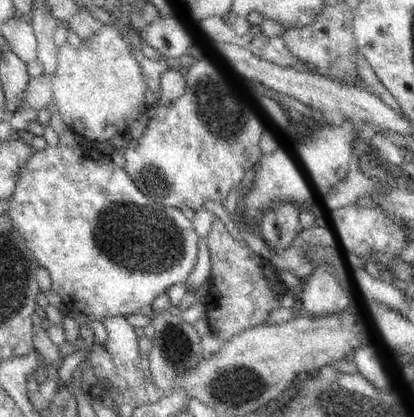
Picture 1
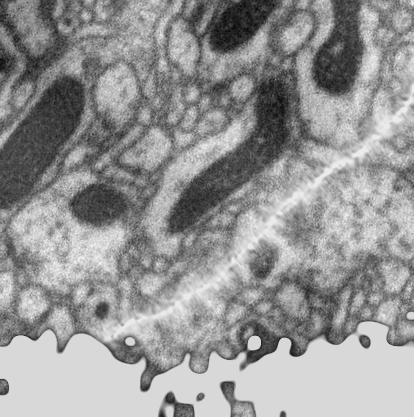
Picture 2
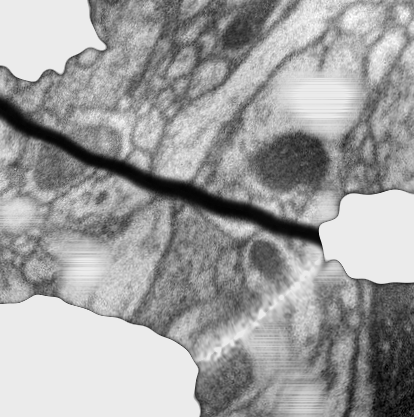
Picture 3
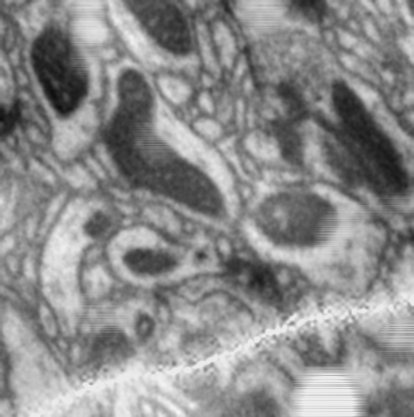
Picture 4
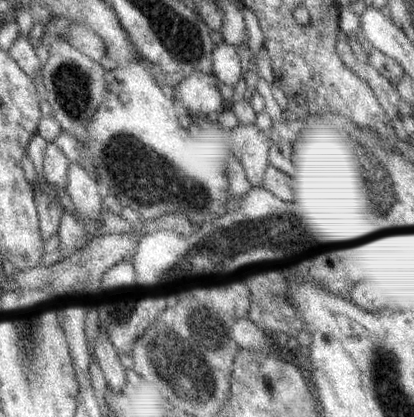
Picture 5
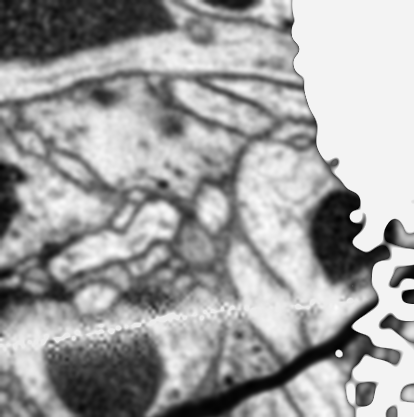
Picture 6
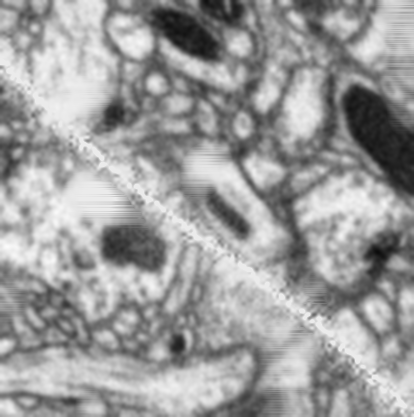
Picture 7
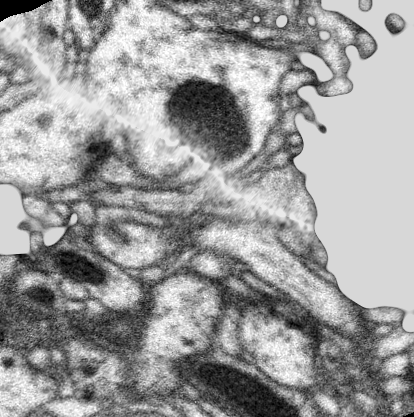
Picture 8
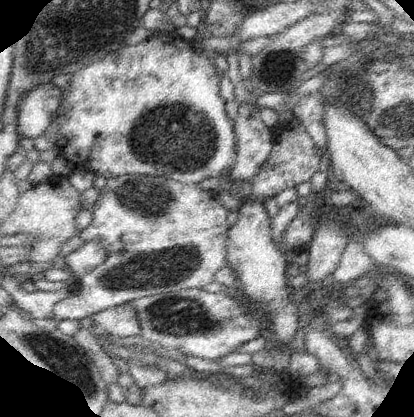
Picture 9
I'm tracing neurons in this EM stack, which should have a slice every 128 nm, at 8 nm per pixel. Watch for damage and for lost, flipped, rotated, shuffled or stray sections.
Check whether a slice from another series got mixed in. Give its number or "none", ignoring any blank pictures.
6

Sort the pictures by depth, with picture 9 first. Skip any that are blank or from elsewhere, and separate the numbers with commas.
9, 1, 8, 7, 2, 4, 5, 3

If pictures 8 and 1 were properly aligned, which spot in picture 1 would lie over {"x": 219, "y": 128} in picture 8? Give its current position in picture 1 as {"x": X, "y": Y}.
{"x": 144, "y": 240}

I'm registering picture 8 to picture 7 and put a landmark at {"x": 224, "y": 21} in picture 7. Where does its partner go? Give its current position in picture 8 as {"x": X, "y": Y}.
{"x": 53, "y": 287}

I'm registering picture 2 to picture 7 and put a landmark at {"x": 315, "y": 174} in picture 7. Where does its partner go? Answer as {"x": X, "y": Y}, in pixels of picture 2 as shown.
{"x": 99, "y": 175}

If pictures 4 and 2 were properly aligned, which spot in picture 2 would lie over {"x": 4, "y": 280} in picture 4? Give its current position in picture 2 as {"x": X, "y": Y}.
{"x": 386, "y": 282}

